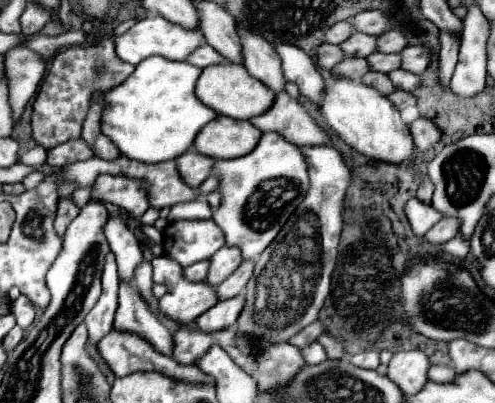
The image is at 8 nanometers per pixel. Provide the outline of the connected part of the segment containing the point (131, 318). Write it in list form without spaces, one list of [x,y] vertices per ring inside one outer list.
[[[120,280],[120,296],[118,296],[114,326],[120,330],[130,330],[134,334],[140,334],[156,350],[172,356],[172,332],[152,312],[150,304],[140,296],[138,288],[122,280]]]

